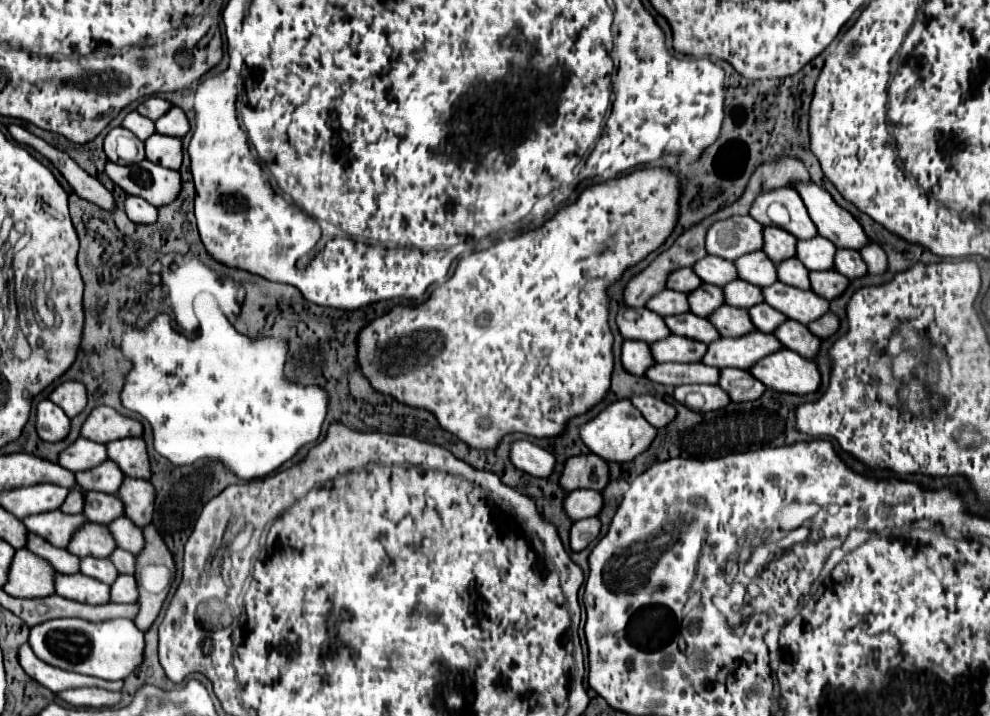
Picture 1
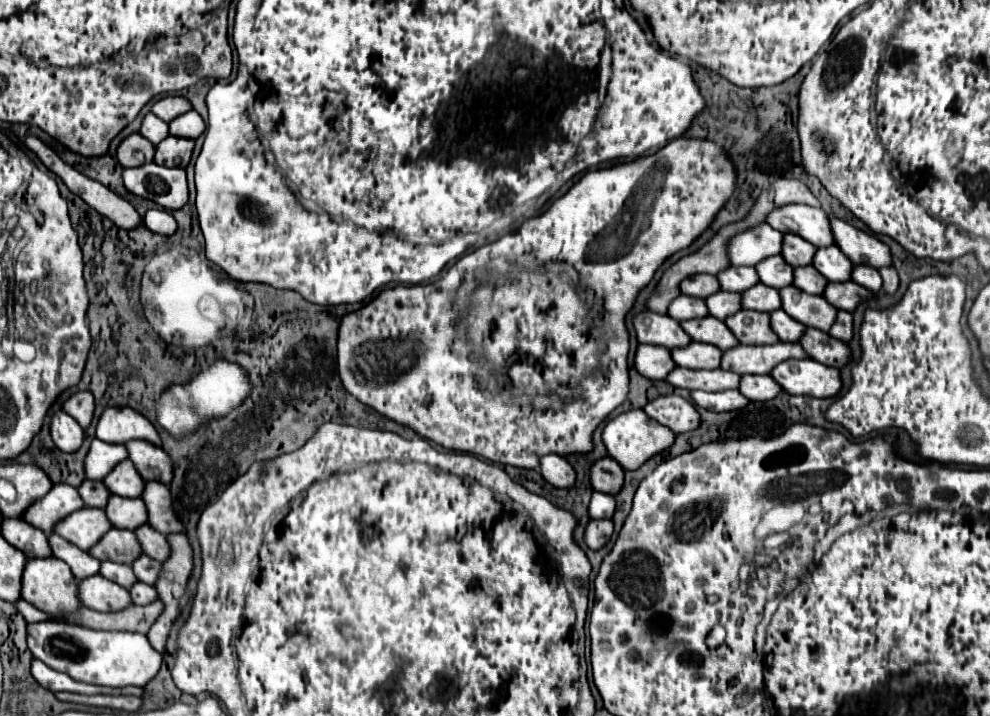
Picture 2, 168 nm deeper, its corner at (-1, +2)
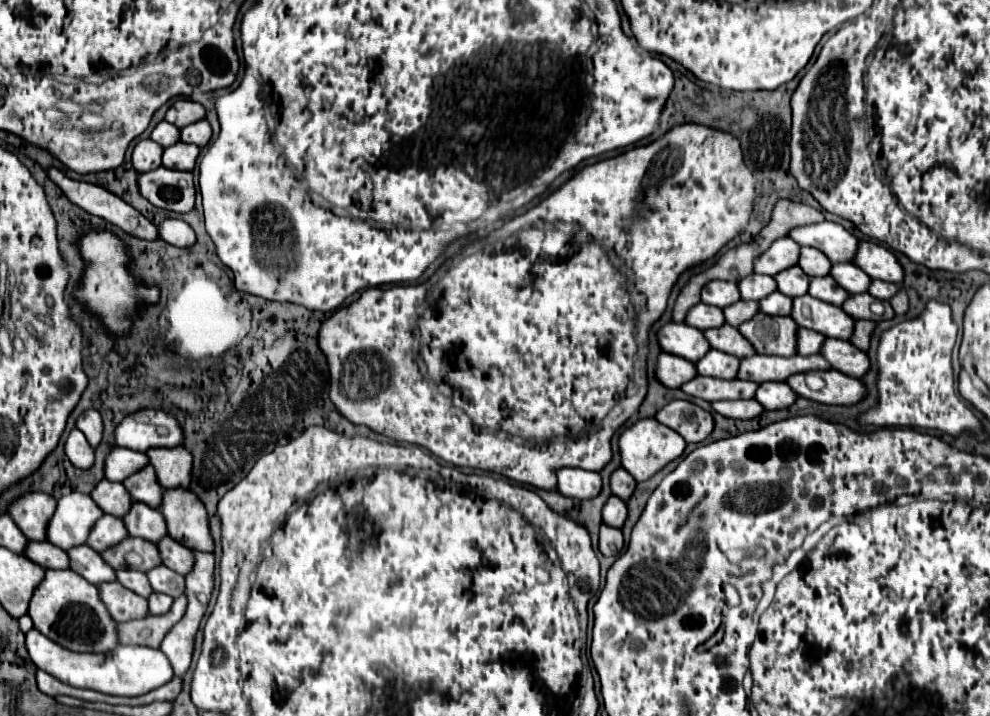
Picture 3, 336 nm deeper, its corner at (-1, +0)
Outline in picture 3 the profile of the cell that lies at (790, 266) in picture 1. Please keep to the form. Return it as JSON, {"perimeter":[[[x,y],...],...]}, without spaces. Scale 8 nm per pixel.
{"perimeter":[[[824,275],[824,277],[812,277],[810,279],[808,295],[812,295],[814,299],[822,299],[826,303],[832,303],[832,305],[840,307],[842,299],[846,299],[848,291],[838,287],[838,283],[834,283],[834,279],[830,275]]]}

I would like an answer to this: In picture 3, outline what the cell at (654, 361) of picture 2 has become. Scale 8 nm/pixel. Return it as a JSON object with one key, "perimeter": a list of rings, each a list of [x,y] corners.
{"perimeter":[[[664,351],[656,359],[656,379],[670,389],[678,389],[682,383],[686,383],[694,375],[696,373],[694,373],[692,361],[686,361],[682,357],[676,357]]]}

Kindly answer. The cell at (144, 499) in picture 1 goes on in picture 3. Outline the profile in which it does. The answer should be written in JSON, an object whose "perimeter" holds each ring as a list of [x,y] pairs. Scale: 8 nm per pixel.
{"perimeter":[[[164,489],[160,511],[172,539],[198,551],[214,549],[206,509],[194,493],[188,489]]]}

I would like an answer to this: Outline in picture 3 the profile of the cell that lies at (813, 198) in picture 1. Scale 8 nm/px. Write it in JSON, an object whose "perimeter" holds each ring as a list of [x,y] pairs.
{"perimeter":[[[872,241],[858,243],[856,255],[854,255],[854,265],[858,265],[872,279],[902,283],[902,277],[904,277],[904,271],[900,267],[900,263],[896,261],[894,253]]]}

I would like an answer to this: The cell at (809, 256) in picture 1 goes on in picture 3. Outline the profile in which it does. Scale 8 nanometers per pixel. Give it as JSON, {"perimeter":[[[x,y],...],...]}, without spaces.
{"perimeter":[[[832,263],[830,275],[850,295],[868,291],[870,277],[860,267],[854,267],[854,263]]]}

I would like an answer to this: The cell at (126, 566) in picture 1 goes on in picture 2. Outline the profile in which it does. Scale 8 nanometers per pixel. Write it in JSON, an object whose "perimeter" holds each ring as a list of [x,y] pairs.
{"perimeter":[[[142,555],[140,559],[136,559],[136,561],[134,561],[132,569],[134,569],[134,573],[136,573],[138,581],[144,581],[144,583],[148,583],[148,585],[154,585],[154,583],[158,581],[158,577],[160,577],[162,563],[158,563],[158,561],[150,559],[148,555]]]}

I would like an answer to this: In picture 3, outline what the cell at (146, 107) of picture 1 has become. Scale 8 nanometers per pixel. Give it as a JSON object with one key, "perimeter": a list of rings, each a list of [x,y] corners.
{"perimeter":[[[178,99],[170,105],[170,109],[166,111],[166,121],[180,127],[186,127],[194,121],[204,119],[204,107],[200,103],[194,103],[190,99]]]}

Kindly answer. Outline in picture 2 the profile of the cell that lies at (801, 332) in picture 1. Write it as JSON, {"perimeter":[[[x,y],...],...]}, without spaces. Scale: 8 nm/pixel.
{"perimeter":[[[806,329],[806,333],[800,339],[800,345],[814,361],[830,367],[840,369],[852,359],[852,351],[846,343],[842,343],[840,339],[834,339],[832,335],[820,329]]]}

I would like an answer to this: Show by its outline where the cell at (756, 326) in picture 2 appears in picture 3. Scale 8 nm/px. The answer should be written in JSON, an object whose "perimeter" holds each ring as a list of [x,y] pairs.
{"perimeter":[[[756,313],[744,321],[738,331],[752,343],[756,353],[766,355],[794,355],[794,331],[796,323],[790,317],[772,317]]]}

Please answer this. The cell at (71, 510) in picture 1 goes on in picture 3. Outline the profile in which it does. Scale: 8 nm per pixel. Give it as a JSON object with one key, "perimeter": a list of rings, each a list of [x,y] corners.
{"perimeter":[[[102,479],[90,493],[90,497],[96,501],[96,505],[104,511],[110,513],[114,517],[122,517],[126,515],[126,511],[130,509],[130,495],[126,493],[126,489],[122,487],[122,483],[112,483],[108,479]]]}

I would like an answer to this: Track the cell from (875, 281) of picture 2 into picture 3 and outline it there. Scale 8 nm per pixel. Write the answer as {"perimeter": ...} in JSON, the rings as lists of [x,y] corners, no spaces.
{"perimeter":[[[874,279],[868,287],[868,293],[874,295],[876,299],[890,299],[890,295],[894,295],[894,291],[898,291],[898,285],[888,283],[888,281],[880,281],[880,279]]]}

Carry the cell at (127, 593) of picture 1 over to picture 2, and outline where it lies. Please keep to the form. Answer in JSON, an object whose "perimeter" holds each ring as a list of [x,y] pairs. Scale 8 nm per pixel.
{"perimeter":[[[140,581],[130,589],[130,595],[132,595],[134,605],[148,605],[148,603],[158,599],[156,589],[152,585],[146,585],[146,583],[140,583]]]}

